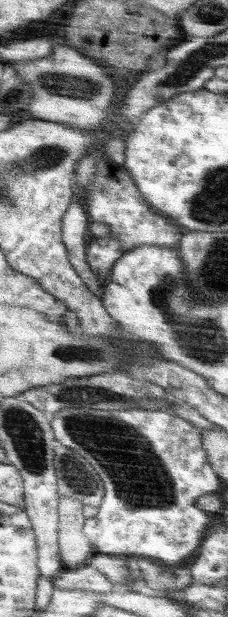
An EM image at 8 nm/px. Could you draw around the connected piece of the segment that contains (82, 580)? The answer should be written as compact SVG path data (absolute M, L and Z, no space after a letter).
M84 565L78 569L63 569L50 580L53 588L60 588L60 590L109 593L114 589L113 583L106 578L106 574L98 572L98 568L92 565Z

